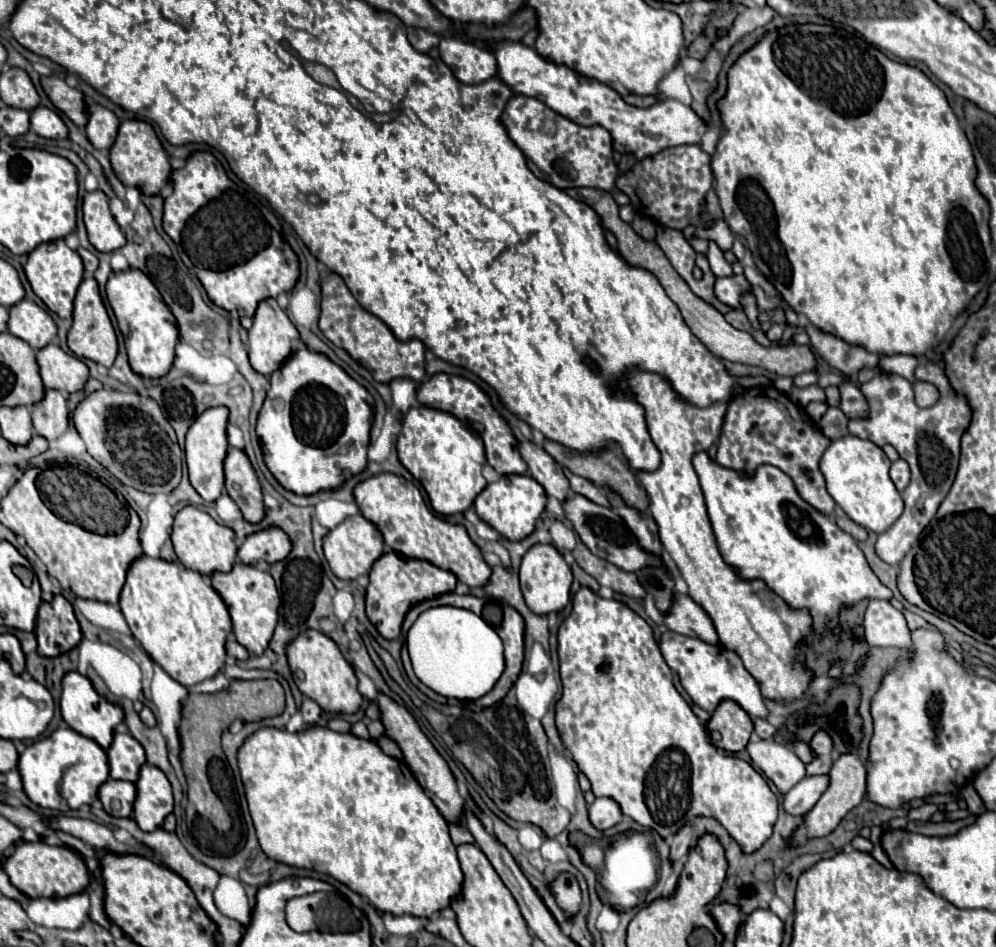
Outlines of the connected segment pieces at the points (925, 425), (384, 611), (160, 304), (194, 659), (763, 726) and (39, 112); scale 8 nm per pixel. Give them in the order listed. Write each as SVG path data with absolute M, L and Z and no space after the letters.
M921 365L915 369L915 379L933 383L937 387L941 397L933 407L923 409L915 403L911 381L891 373L877 373L869 383L861 385L863 395L869 401L871 417L849 421L851 435L869 439L879 447L885 443L893 445L901 459L905 459L911 467L911 483L901 493L905 511L885 533L877 537L875 543L875 553L889 565L899 565L903 561L905 553L909 553L909 549L917 543L917 537L935 517L941 501L949 493L959 463L959 441L971 421L969 405L951 389L943 365Z
M387 551L373 563L369 573L369 585L365 593L367 617L385 639L397 639L401 635L403 617L413 605L425 599L439 597L443 593L451 593L455 585L457 585L457 577L451 571L443 571L429 561L409 559L395 551Z
M127 269L123 273L111 275L105 291L109 305L115 313L117 325L125 337L131 369L147 379L157 379L167 375L175 359L175 343L179 339L179 329L173 313L165 305L157 287L139 269Z
M143 555L127 571L119 605L133 637L181 685L191 687L211 679L225 665L225 641L231 633L231 617L219 593L203 581L201 573L185 569L181 563Z
M753 719L753 729L755 729L757 737L761 737L761 739L773 739L773 735L777 731L767 719Z
M37 107L31 111L31 131L47 139L65 139L69 133L63 119L47 107Z

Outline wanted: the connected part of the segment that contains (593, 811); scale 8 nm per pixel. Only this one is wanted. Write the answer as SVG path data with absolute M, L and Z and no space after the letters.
M601 797L601 799L595 799L593 805L589 805L589 821L599 831L615 827L621 819L623 819L623 813L613 799Z

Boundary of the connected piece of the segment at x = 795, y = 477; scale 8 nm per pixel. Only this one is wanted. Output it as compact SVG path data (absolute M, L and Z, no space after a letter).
M753 387L747 389L747 393L735 395L727 405L717 447L717 463L747 475L753 475L759 465L773 465L791 477L801 499L819 513L833 517L835 501L827 493L825 477L819 469L821 455L829 445L831 439L827 439L813 421L809 423L805 409L799 409L789 395L777 391L775 387L771 387L771 393Z

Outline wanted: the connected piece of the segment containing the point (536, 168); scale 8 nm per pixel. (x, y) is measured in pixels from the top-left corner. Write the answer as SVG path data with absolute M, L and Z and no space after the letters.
M511 95L501 113L501 123L509 135L509 139L523 151L527 159L527 167L543 181L553 187L577 189L577 187L595 187L601 191L611 191L615 187L617 169L613 159L611 135L607 129L599 125L579 125L537 99L525 95Z

